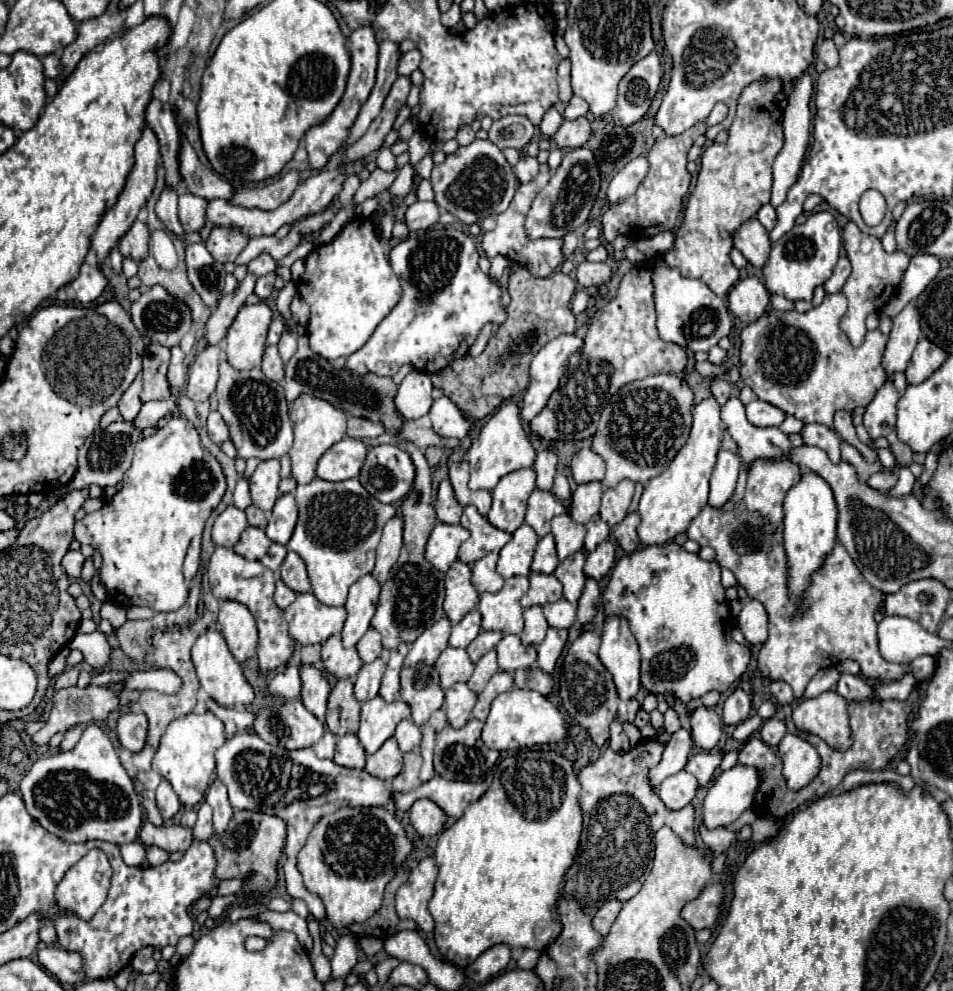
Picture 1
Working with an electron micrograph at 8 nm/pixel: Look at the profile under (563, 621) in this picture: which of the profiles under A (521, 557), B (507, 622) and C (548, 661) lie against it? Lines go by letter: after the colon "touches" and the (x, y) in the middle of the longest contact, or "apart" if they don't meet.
A: apart
B: apart
C: touches (558, 628)

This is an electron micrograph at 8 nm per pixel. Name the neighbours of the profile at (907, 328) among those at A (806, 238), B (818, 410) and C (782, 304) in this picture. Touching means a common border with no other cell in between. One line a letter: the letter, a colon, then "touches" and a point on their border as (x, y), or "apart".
A: apart
B: touches (881, 359)
C: apart

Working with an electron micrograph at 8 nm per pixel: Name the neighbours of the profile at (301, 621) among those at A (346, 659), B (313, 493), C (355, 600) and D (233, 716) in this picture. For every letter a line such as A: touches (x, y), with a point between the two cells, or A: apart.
A: touches (330, 636)
B: touches (322, 602)
C: touches (345, 618)
D: apart

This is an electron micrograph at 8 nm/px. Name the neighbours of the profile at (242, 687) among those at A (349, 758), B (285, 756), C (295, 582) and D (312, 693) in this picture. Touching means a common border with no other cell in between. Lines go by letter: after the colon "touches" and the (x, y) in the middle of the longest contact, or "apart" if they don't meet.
A: apart
B: apart
C: apart
D: apart

